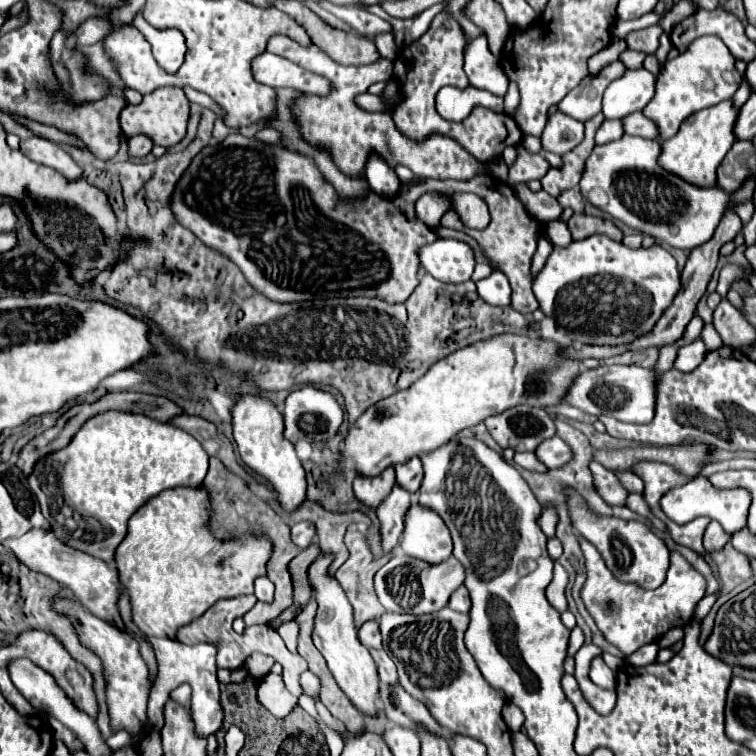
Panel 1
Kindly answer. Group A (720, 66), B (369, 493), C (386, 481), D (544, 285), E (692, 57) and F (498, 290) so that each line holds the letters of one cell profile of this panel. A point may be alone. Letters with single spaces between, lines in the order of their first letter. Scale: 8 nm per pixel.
A E
B C
D
F

